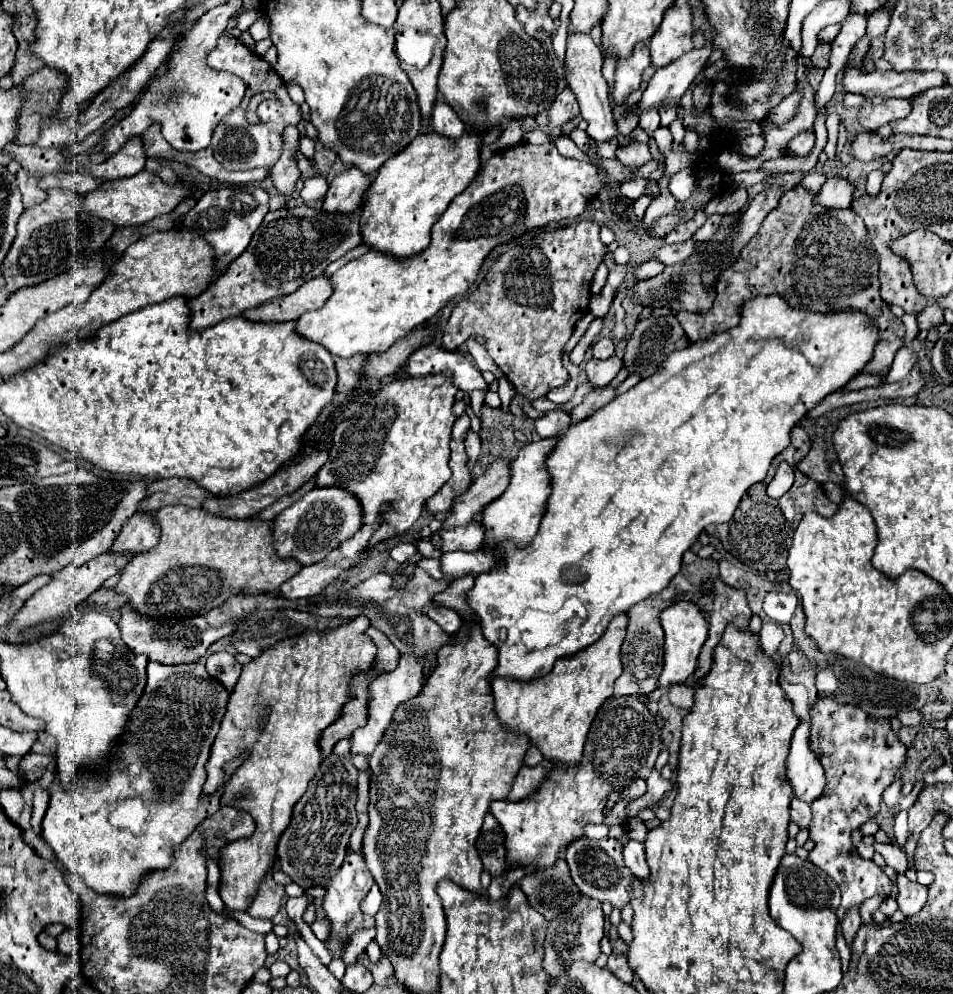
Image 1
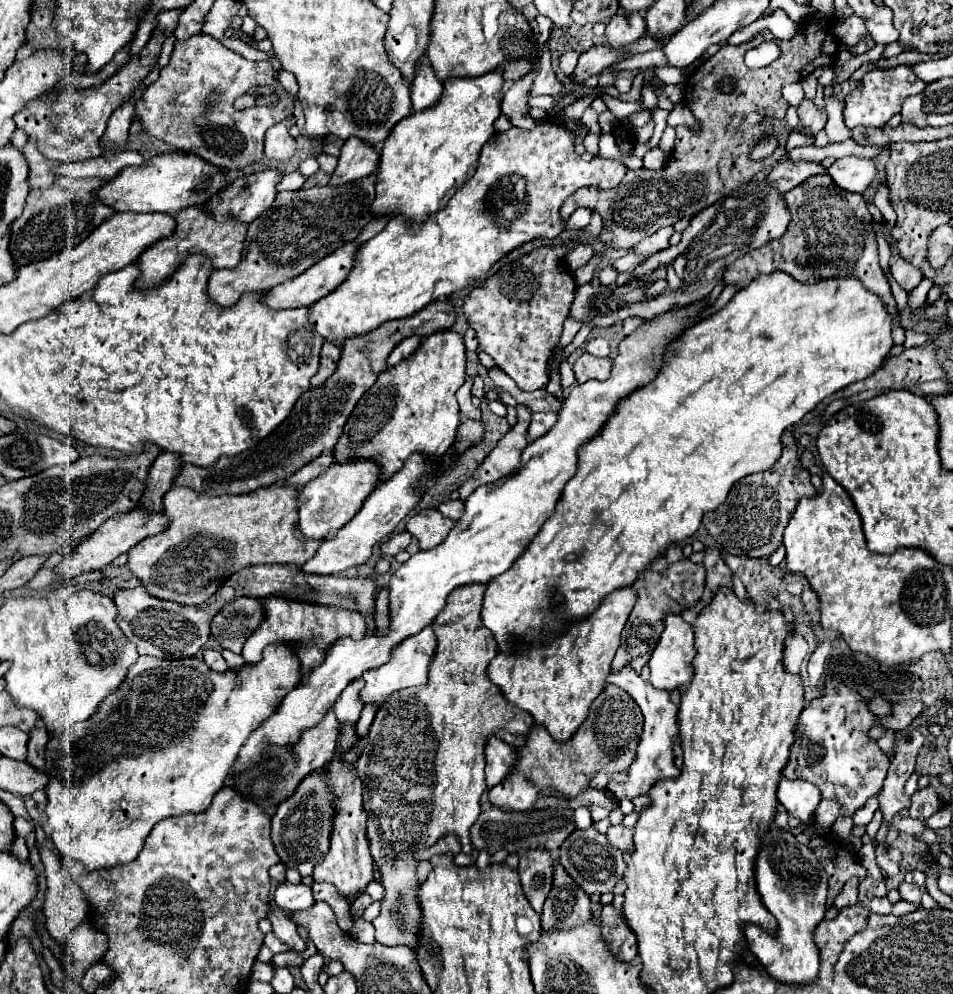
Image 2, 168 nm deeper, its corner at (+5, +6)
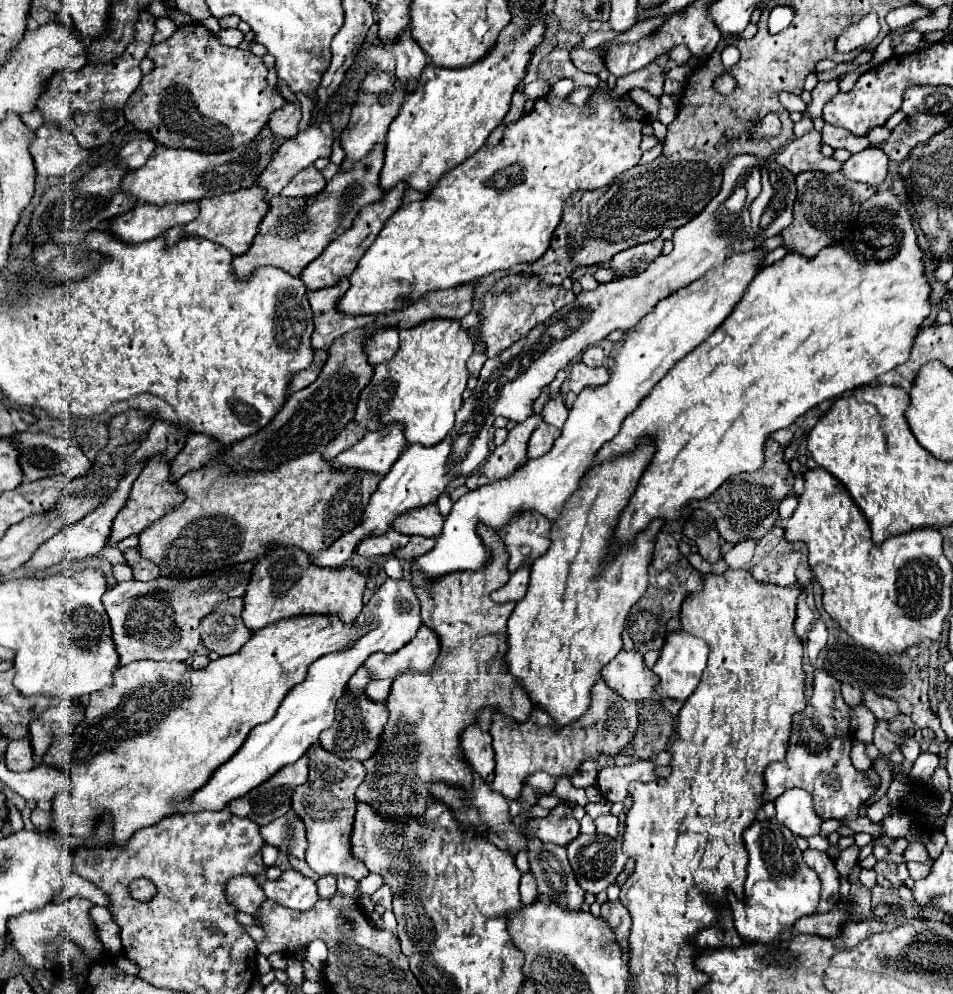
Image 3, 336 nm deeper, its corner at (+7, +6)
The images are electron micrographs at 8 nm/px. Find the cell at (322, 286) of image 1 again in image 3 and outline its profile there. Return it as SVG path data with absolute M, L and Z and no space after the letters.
M400 183L400 185L396 185L394 189L386 191L386 195L384 195L380 201L376 201L376 203L372 203L372 205L366 205L366 207L360 211L360 217L356 217L356 221L352 223L352 227L350 227L348 231L344 231L344 235L340 235L336 241L332 241L332 245L328 245L328 249L324 249L324 253L322 253L316 261L312 261L312 265L308 265L308 269L304 269L304 273L302 273L300 279L306 283L308 291L314 291L314 289L320 289L320 287L336 285L344 275L348 277L348 275L356 269L360 257L362 257L362 255L366 253L366 249L374 243L374 239L376 239L378 233L382 231L384 223L388 221L388 217L402 205L402 197L404 197L404 191L406 191L406 189L408 189L408 187L404 187L404 183Z

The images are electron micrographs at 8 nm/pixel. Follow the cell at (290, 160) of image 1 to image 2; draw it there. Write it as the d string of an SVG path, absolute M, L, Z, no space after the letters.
M286 117L284 121L280 121L278 125L274 125L266 131L266 145L264 145L266 157L270 157L274 161L288 161L294 155L296 141L288 133L288 129L294 123L296 123L294 117Z

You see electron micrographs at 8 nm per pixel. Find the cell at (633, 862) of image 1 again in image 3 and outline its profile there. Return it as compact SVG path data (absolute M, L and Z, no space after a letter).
M602 815L602 817L596 817L594 823L596 823L598 833L610 835L610 837L618 837L618 817L614 817L614 815Z

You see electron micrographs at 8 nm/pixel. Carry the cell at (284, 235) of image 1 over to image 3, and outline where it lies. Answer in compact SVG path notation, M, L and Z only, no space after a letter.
M384 141L376 143L374 149L360 161L352 165L348 171L336 173L324 187L322 193L316 197L302 197L302 199L290 199L276 195L270 199L270 211L264 217L260 231L248 249L248 253L234 257L232 265L238 273L238 277L250 277L250 273L258 267L280 267L286 273L300 277L302 269L314 261L330 241L340 237L356 219L360 209L368 203L378 201L380 195L384 195L384 189L380 187L380 171L384 163Z

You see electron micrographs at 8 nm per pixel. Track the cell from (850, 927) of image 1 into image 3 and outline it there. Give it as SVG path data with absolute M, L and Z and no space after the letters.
M852 845L852 847L848 847L848 849L844 849L842 853L840 853L840 857L838 857L838 861L836 861L836 869L840 871L840 875L844 875L844 877L848 877L850 875L850 871L852 871L852 867L856 865L856 861L858 861L858 847L856 845Z

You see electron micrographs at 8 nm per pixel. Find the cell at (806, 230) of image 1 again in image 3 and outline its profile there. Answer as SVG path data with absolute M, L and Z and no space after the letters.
M808 171L796 177L798 197L794 203L794 221L782 231L784 245L792 253L802 253L806 257L814 257L824 245L834 245L842 241L850 233L852 221L858 217L860 203L866 201L876 187L848 181L842 173L822 173L822 171Z

